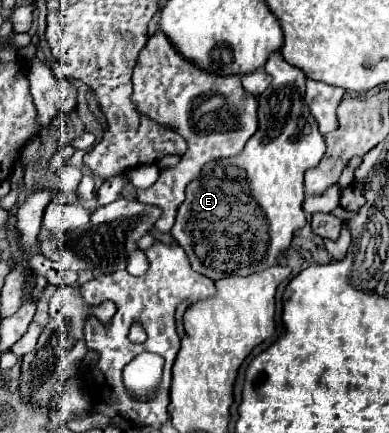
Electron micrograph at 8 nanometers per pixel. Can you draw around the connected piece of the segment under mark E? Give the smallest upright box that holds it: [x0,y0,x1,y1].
[170,51,326,279]

